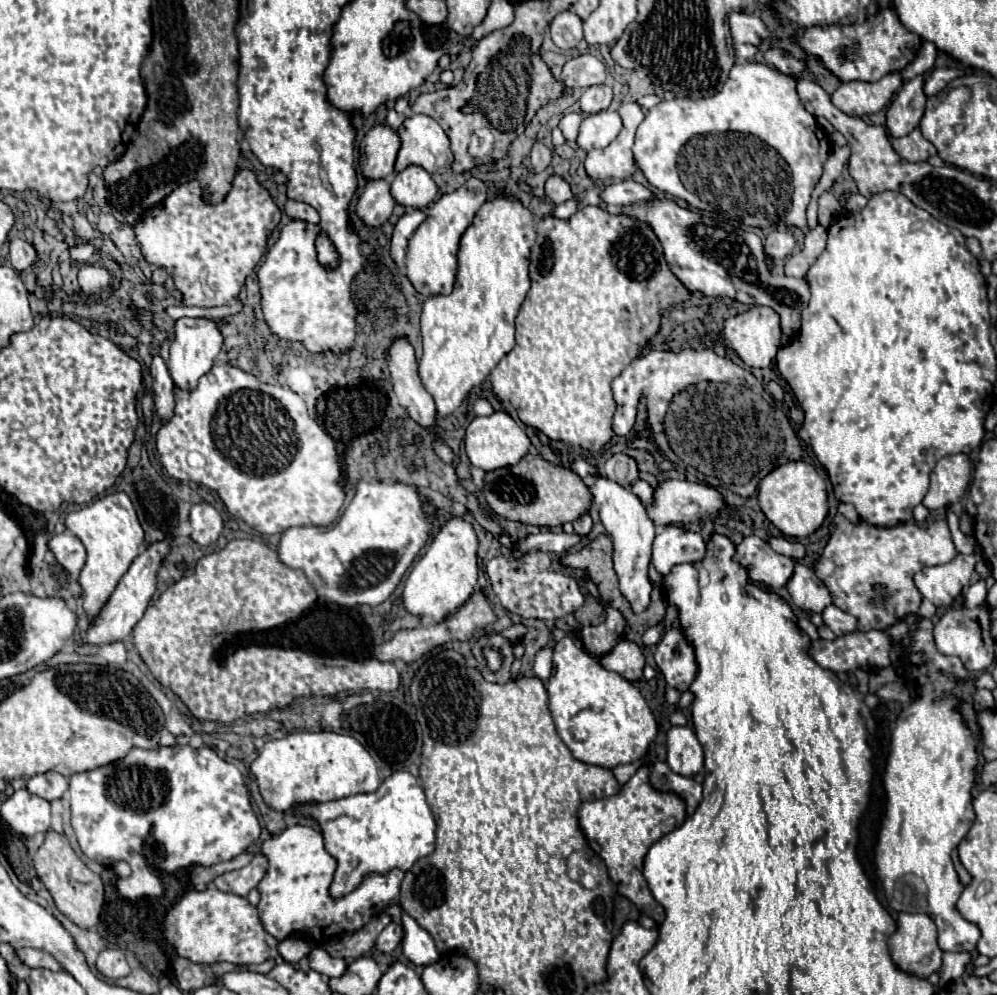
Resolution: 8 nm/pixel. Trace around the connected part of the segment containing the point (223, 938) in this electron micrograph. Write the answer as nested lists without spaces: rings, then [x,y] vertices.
[[[217,888],[187,892],[169,910],[163,936],[181,958],[193,960],[193,964],[261,964],[279,956],[279,942],[269,932],[265,932],[257,908],[253,908],[247,898],[227,894]]]

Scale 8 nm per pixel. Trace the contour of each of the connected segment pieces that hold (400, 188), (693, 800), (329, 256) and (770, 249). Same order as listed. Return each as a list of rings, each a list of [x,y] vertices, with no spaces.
[[[409,166],[391,182],[391,196],[405,208],[427,208],[437,196],[437,184],[421,166]]]
[[[667,770],[667,790],[679,794],[691,810],[695,810],[701,802],[701,784],[695,782],[693,778],[679,776],[679,774],[673,774],[669,770]]]
[[[319,232],[317,234],[315,248],[317,248],[317,262],[325,270],[337,268],[337,264],[339,264],[339,252],[337,252],[337,248],[333,248],[333,242],[329,240],[329,234],[327,232]]]
[[[773,228],[765,240],[765,254],[773,260],[783,260],[795,250],[795,238],[785,228]]]

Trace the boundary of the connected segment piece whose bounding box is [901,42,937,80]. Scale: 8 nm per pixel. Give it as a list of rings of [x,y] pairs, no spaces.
[[[923,42],[917,58],[901,72],[903,80],[911,80],[911,78],[915,78],[919,74],[929,72],[933,68],[933,64],[935,64],[935,58],[937,58],[937,48],[931,42]]]

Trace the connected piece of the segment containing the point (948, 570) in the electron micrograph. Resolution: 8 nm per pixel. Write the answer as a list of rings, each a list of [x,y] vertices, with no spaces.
[[[978,551],[969,555],[957,554],[957,558],[947,564],[919,570],[915,574],[915,586],[923,598],[931,600],[935,606],[949,608],[961,590],[970,584],[975,565],[981,559]]]

